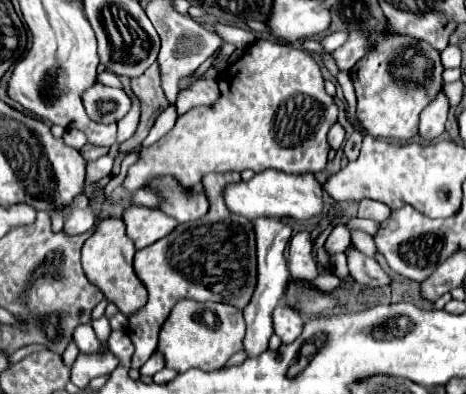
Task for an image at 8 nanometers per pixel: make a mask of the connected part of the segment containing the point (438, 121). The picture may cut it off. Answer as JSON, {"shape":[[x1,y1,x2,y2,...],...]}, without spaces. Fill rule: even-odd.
{"shape":[[441,90,435,100,421,112,421,124,419,124,419,136,433,140,445,130,445,120,449,114,449,100,445,92]]}

